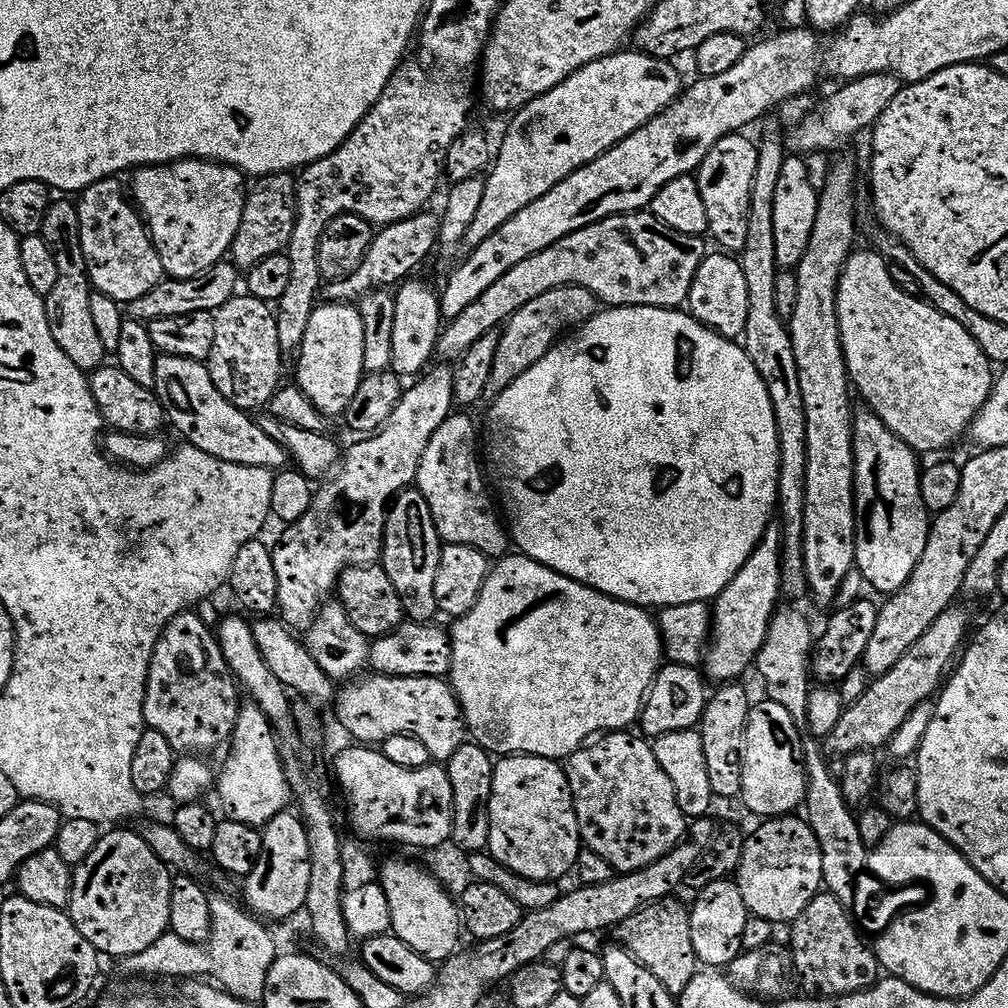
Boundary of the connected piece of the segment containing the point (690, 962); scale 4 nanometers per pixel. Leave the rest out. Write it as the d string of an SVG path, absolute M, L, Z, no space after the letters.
M673 898L657 899L649 908L641 907L635 913L630 926L624 932L628 940L632 940L631 947L646 958L648 969L657 978L668 985L669 992L683 993L687 984L693 980L698 971L698 961L694 950L692 937L692 914L689 905Z

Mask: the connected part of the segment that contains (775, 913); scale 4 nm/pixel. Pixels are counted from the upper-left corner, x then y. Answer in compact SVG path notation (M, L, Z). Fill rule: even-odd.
M799 815L778 816L768 818L753 836L749 835L744 841L744 853L738 869L738 883L742 890L742 898L746 902L749 913L763 920L769 920L773 926L780 924L791 925L810 906L816 896L821 895L823 880L822 850L815 830L807 819Z

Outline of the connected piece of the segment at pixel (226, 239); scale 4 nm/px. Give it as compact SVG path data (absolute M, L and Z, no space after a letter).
M187 159L161 167L157 171L160 173L153 178L148 193L138 200L151 231L152 240L160 251L165 277L173 280L177 276L184 276L184 272L199 272L204 276L212 267L219 264L222 258L227 257L246 215L246 192L240 189L246 180L241 173L215 162L200 162L195 165L196 173L192 176L192 164L193 161Z

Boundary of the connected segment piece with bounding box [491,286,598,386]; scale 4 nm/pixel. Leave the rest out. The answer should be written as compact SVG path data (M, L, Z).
M575 286L555 288L522 306L510 317L502 330L505 330L502 336L495 341L491 383L503 386L516 379L534 361L541 360L552 345L557 343L561 334L567 333L573 326L596 315L597 311L598 301L594 293Z

